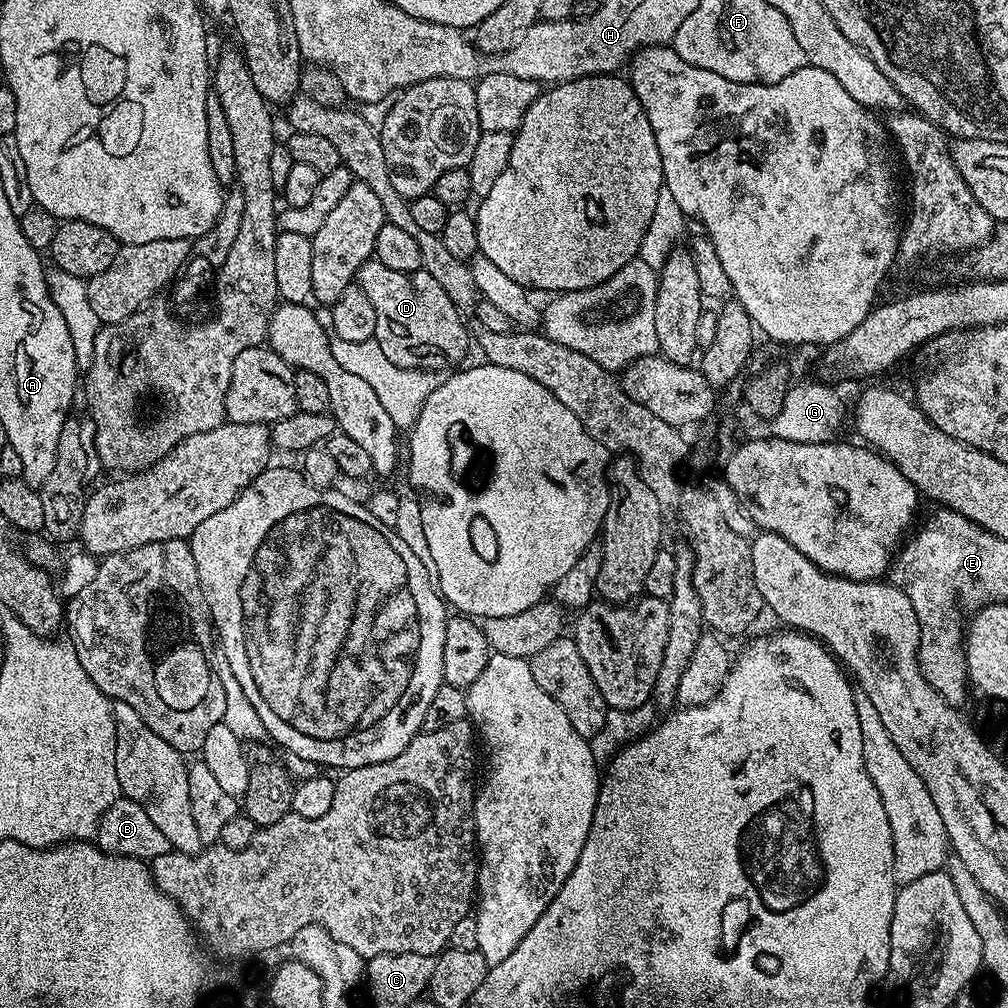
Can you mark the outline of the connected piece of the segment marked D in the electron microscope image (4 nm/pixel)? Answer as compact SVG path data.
M375 258L360 268L360 289L370 298L376 315L374 339L382 346L382 354L403 368L425 368L427 372L443 373L465 363L464 355L470 348L470 332L460 312L446 298L442 286L425 272L402 274L382 266Z

